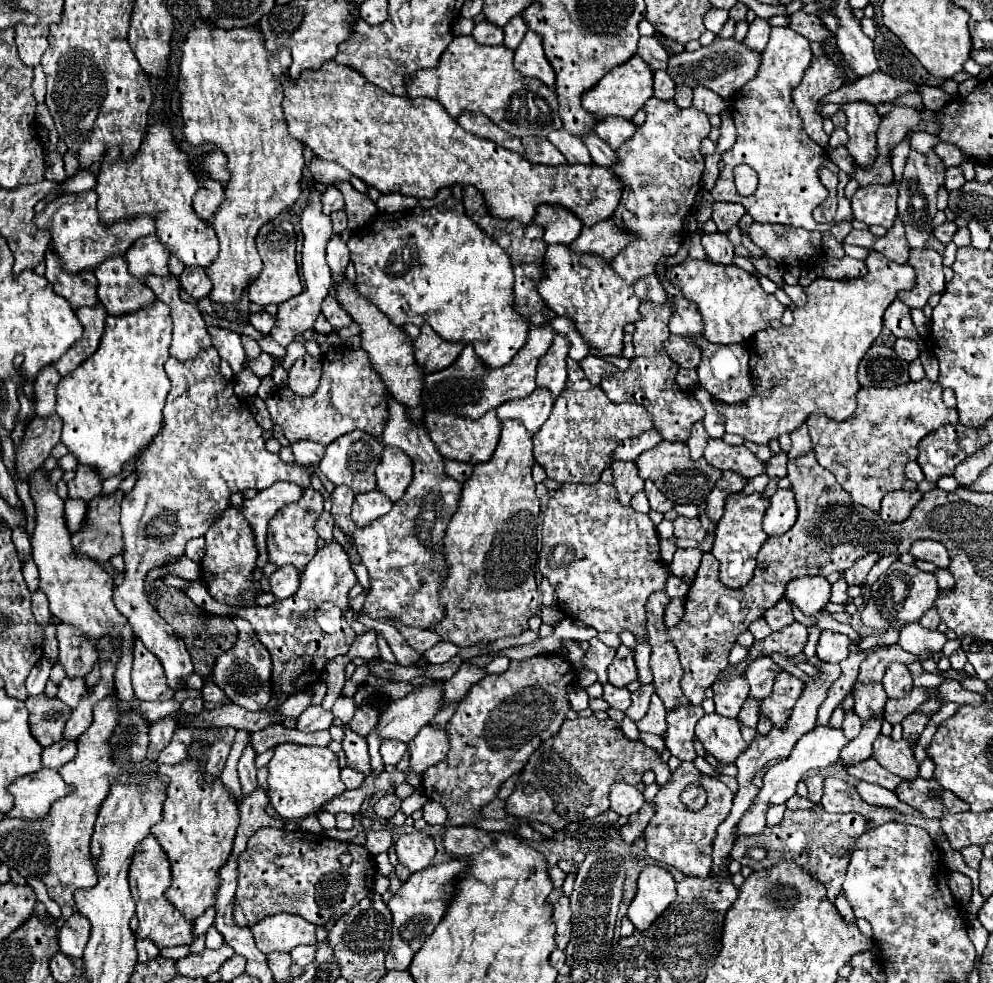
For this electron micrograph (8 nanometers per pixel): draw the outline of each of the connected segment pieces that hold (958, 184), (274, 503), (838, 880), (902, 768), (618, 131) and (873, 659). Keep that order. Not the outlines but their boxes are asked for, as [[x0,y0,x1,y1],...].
[[944,168,964,190],[242,482,304,568],[732,806,868,904],[872,734,918,780],[594,118,636,150],[858,644,918,684]]

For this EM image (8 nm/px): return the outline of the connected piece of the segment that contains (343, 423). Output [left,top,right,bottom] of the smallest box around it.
[264,350,386,446]

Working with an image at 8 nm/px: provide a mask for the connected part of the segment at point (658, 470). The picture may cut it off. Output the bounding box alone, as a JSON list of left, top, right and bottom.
[636,440,722,504]

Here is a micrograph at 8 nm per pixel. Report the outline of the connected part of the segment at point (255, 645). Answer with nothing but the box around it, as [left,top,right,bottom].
[214,616,272,712]

